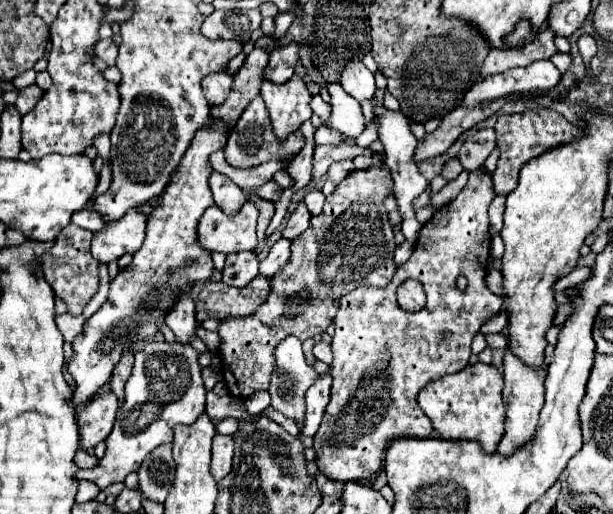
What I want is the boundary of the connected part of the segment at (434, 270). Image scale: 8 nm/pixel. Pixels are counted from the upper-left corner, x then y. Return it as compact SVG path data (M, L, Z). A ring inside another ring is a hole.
M482 169L472 171L468 175L466 187L458 193L458 197L440 207L434 217L422 227L412 257L398 267L388 287L358 287L356 291L350 291L340 299L340 309L334 319L336 333L330 343L334 355L334 361L330 365L334 377L332 395L312 445L316 451L316 465L328 479L344 483L348 479L358 481L374 477L382 469L384 453L394 439L426 439L432 435L432 423L418 407L418 393L426 383L464 369L468 365L474 335L490 317L494 317L502 309L500 295L494 295L484 283L490 259L488 207L494 195L492 175ZM458 275L464 275L468 279L464 291L456 287ZM406 279L416 279L424 285L428 297L424 309L412 313L404 311L398 305L396 287Z

